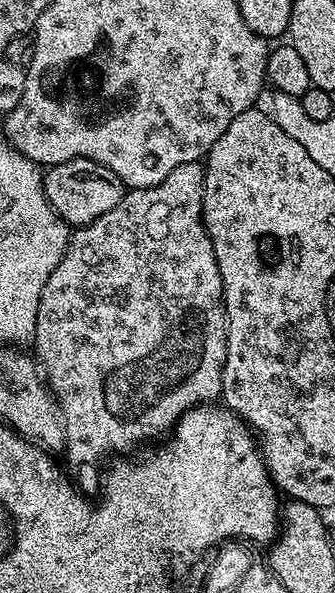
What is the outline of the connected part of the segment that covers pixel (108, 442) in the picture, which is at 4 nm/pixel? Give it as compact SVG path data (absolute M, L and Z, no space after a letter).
M203 162L178 165L178 169L174 169L174 173L170 173L170 177L166 177L158 185L154 185L153 187L138 187L129 190L122 197L122 201L118 201L118 205L114 205L114 209L110 209L110 213L102 213L102 217L98 217L93 223L87 223L84 227L77 227L71 232L68 240L68 248L64 251L62 261L58 261L54 273L50 273L50 281L46 281L46 289L42 289L42 297L38 301L38 321L36 322L36 334L34 336L36 351L34 350L34 355L38 360L39 366L42 368L42 374L48 384L48 388L56 399L56 404L60 409L60 414L63 416L66 450L68 449L68 459L72 463L96 463L107 453L107 451L116 451L112 453L131 452L128 451L131 447L136 447L139 443L146 442L147 439L156 439L159 435L166 434L167 431L169 434L169 432L175 428L176 421L181 419L191 407L208 405L221 398L220 386L222 385L222 369L224 368L224 362L226 361L226 309L224 308L222 277L218 273L218 261L214 257L212 242L204 228L204 210L202 209L203 192Z

